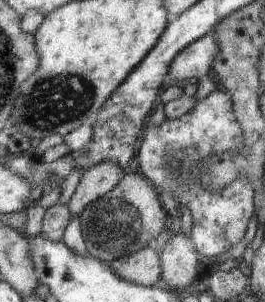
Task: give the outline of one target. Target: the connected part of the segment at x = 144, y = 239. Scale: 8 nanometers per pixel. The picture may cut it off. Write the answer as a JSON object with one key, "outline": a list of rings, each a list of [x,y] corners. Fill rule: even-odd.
{"outline":[[[138,172],[122,174],[119,183],[85,206],[78,218],[87,254],[106,264],[153,244],[164,225],[168,225],[168,216],[162,208],[158,192]]]}

